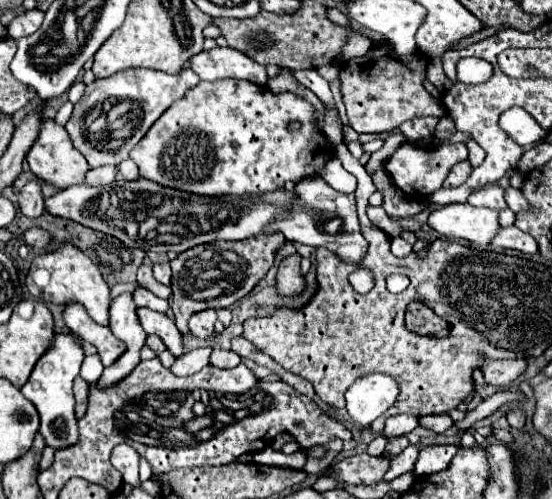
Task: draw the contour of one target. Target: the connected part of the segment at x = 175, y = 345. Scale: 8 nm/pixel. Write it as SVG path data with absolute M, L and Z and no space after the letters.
M137 309L139 323L143 325L147 335L159 335L161 341L167 345L167 349L179 357L183 355L183 345L181 345L181 333L175 327L173 319L169 319L165 313L157 313L153 309Z

